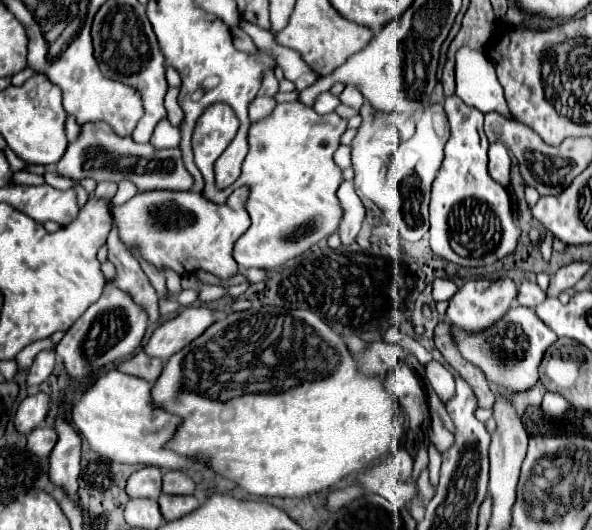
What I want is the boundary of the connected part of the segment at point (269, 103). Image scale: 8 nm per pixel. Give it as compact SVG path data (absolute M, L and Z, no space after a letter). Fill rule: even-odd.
M256 96L250 104L250 120L252 122L260 122L264 118L268 118L268 114L272 114L272 110L276 108L276 100L274 98L262 98Z

